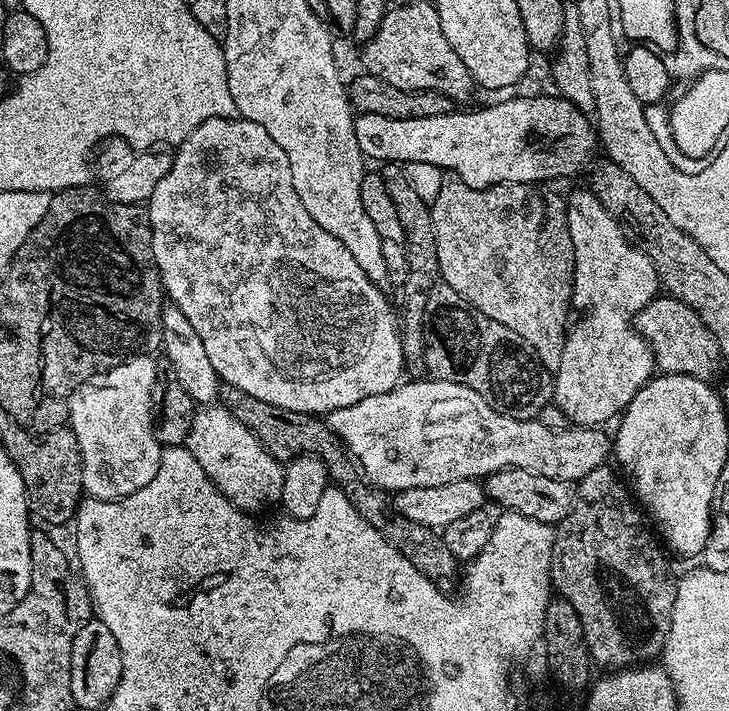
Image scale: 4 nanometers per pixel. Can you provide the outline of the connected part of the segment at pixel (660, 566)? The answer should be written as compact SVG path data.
M605 466L590 470L590 474L586 474L586 478L582 478L575 485L572 509L562 517L559 524L555 525L556 541L554 542L554 550L552 551L550 574L552 575L552 586L555 595L559 597L559 599L570 602L570 606L574 606L574 610L578 610L578 618L582 618L584 643L588 649L588 655L592 658L593 665L600 666L600 664L609 664L607 666L609 669L619 670L629 666L639 666L655 661L657 657L663 653L664 643L670 630L670 622L674 618L674 613L678 608L678 603L676 604L676 596L678 600L678 584L677 581L676 584L672 581L672 576L668 573L668 564L664 561L663 554L660 553L661 545L658 543L657 537L654 535L654 532L654 537L652 537L651 530L644 525L644 520L646 521L645 513L641 511L637 501L630 495L625 481L623 479L620 481L619 478L611 472L610 468L611 467Z

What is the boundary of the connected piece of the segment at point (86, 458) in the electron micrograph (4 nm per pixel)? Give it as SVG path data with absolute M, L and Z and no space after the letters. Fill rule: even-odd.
M133 354L118 366L91 377L90 382L79 384L72 391L67 423L78 438L82 454L82 482L85 493L93 500L121 500L142 490L142 486L158 474L162 446L156 440L154 427L154 393L157 388L156 364L152 359L148 354Z

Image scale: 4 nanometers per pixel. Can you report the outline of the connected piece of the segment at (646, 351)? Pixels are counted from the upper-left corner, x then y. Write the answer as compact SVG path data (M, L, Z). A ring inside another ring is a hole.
M585 190L585 192L576 192L566 200L568 206L568 229L570 230L570 242L574 242L574 258L576 265L574 266L574 278L572 279L572 308L578 310L580 308L581 316L575 317L574 323L569 327L564 337L564 349L562 350L562 362L558 362L558 370L554 374L554 383L552 385L552 395L554 397L555 407L560 407L562 415L576 426L604 426L607 420L615 421L617 417L627 408L628 403L634 398L634 394L638 394L638 390L642 385L648 383L654 375L656 368L656 359L652 357L652 347L640 337L640 333L634 327L634 317L637 312L642 311L645 306L655 300L661 291L660 279L656 276L654 266L650 262L650 258L646 258L646 254L642 254L642 250L638 250L625 236L618 226L615 218L608 213L606 206L602 206L602 202L598 202L595 192Z

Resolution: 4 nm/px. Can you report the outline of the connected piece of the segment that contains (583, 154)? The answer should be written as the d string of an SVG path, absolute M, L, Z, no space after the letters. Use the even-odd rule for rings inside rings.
M552 94L552 96L516 96L513 100L500 100L497 104L490 105L489 108L480 108L477 112L453 110L447 112L444 116L435 116L434 118L386 118L382 114L361 112L355 117L355 122L354 134L358 138L360 153L369 161L395 162L401 166L410 162L430 162L430 166L438 166L444 169L445 173L456 176L462 182L466 182L466 186L471 188L489 188L495 184L539 185L541 183L540 180L556 180L559 176L576 176L584 167L586 167L585 169L589 167L588 159L591 158L592 151L598 148L598 133L593 121L559 94Z

